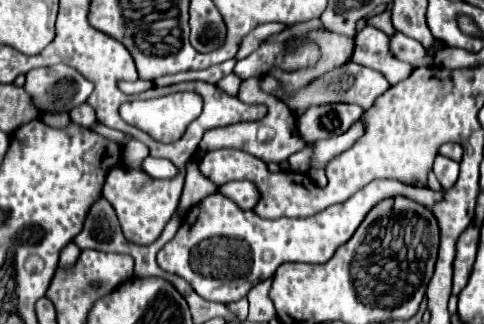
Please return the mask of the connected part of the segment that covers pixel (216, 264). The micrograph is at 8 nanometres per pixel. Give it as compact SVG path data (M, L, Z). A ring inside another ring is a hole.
M374 180L366 188L356 192L352 198L348 198L344 204L334 204L334 206L318 212L316 216L264 220L254 210L242 210L228 196L216 192L216 194L206 196L204 200L200 200L196 206L192 206L186 212L184 222L182 222L180 230L176 232L176 236L158 252L158 266L162 270L170 272L170 274L184 278L204 300L230 304L230 302L244 298L248 294L248 290L252 286L256 286L258 282L272 278L276 268L284 262L314 262L314 264L328 262L334 256L334 252L338 250L338 246L346 244L352 238L352 234L356 232L356 228L364 220L364 214L368 214L368 210L380 198L398 196L398 194L408 196L408 198L412 198L412 200L416 200L416 202L428 206L428 208L432 208L436 202L440 202L444 198L444 190L436 192L436 190L430 190L430 188L412 188L412 186L400 184L398 180Z

